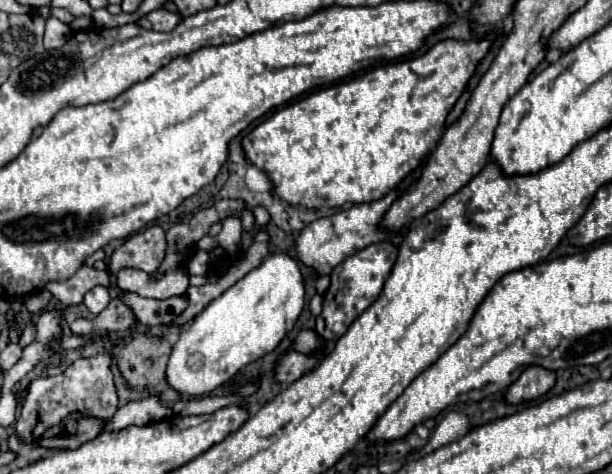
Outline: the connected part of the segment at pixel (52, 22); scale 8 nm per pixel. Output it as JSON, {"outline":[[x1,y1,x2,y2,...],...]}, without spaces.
{"outline":[[50,17,46,21,46,33,44,33,44,47,46,49,58,49,62,43,66,43,70,35,70,27,58,21,56,17]]}

